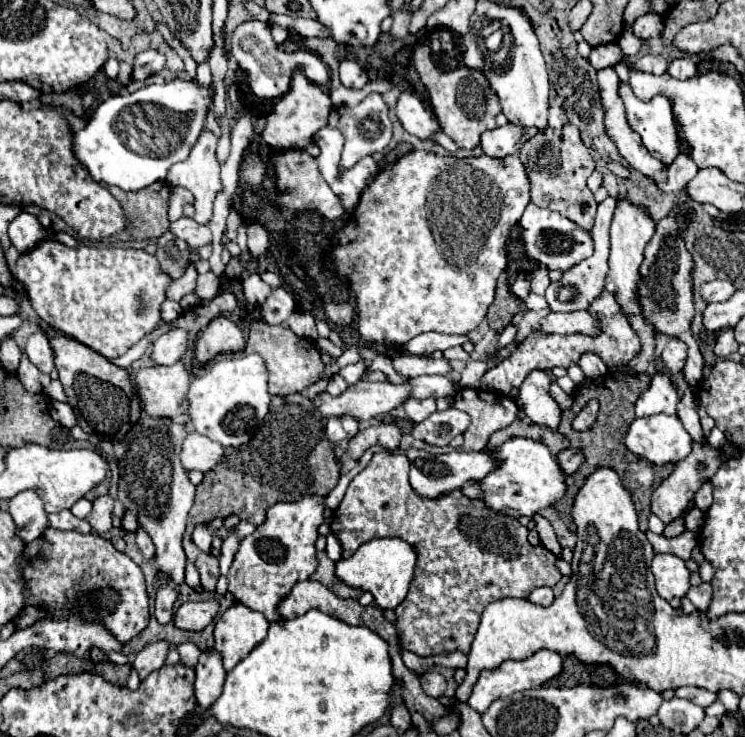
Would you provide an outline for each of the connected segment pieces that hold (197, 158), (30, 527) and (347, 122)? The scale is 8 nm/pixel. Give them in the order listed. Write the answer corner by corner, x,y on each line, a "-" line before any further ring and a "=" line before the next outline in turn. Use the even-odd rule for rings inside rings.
202,131
198,143
192,147
190,157
182,163
172,165
172,169
168,171
166,183
171,187
186,187
192,195
194,195
194,221
200,225
208,225
208,221
212,219
212,207
214,207
214,199
216,195
222,191
222,181
220,181
220,171
218,171
218,161
214,157
214,149
216,149
216,137
210,131
=
26,489
8,501
8,511
16,521
20,537
24,541
38,539
48,529
48,513
44,513
44,501
34,489
=
368,93
358,105
354,107
340,107
334,109
330,115
330,125
340,129
346,137
344,143
344,155
340,161
342,169
352,169
356,161
360,161
366,155
372,155
376,151
384,151
392,139
392,121
388,117
388,105
384,103
382,93

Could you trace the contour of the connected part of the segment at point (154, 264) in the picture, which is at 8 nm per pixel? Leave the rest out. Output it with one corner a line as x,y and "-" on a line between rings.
42,241
32,251
20,255
16,279
46,325
108,359
122,357
134,343
158,327
160,307
174,281
160,271
156,257
142,249
92,245
72,249
60,241

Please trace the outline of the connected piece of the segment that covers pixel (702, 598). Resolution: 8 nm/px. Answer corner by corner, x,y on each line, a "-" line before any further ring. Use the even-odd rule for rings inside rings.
702,583
698,587
690,587
690,591
686,593
686,597
694,603
696,609
706,611
708,605
712,603
712,585
710,583

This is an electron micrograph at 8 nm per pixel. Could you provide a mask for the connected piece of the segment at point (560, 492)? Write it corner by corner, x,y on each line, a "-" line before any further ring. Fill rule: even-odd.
510,439
494,453
496,459
502,461
502,465
478,481
478,485
484,491
486,505
490,509
496,509
498,513
510,515
510,517
532,517
540,513
542,509
554,507
566,493
566,475
560,469
556,455
550,453
550,449
544,443
532,441
532,439

